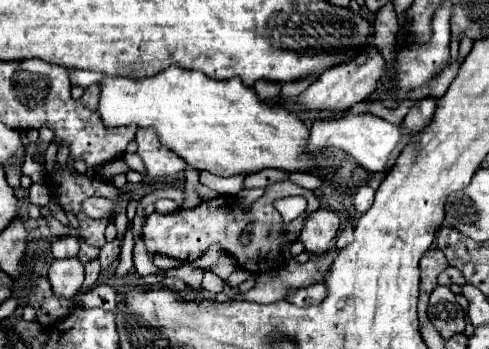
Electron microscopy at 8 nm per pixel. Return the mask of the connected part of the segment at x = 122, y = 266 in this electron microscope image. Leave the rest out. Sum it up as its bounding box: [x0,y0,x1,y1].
[117,229,134,276]

